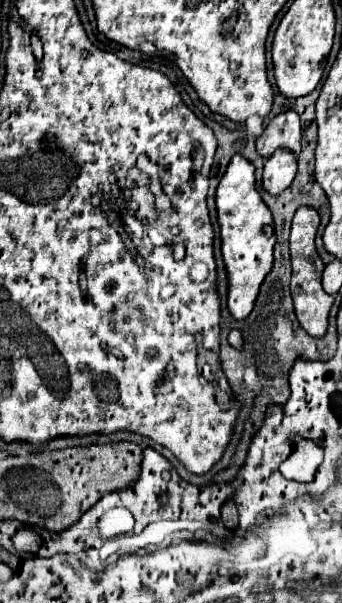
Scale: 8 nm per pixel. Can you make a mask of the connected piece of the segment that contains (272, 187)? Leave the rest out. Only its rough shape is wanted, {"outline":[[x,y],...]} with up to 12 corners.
{"outline":[[276,149],[264,165],[264,189],[288,189],[296,175],[296,155]]}

